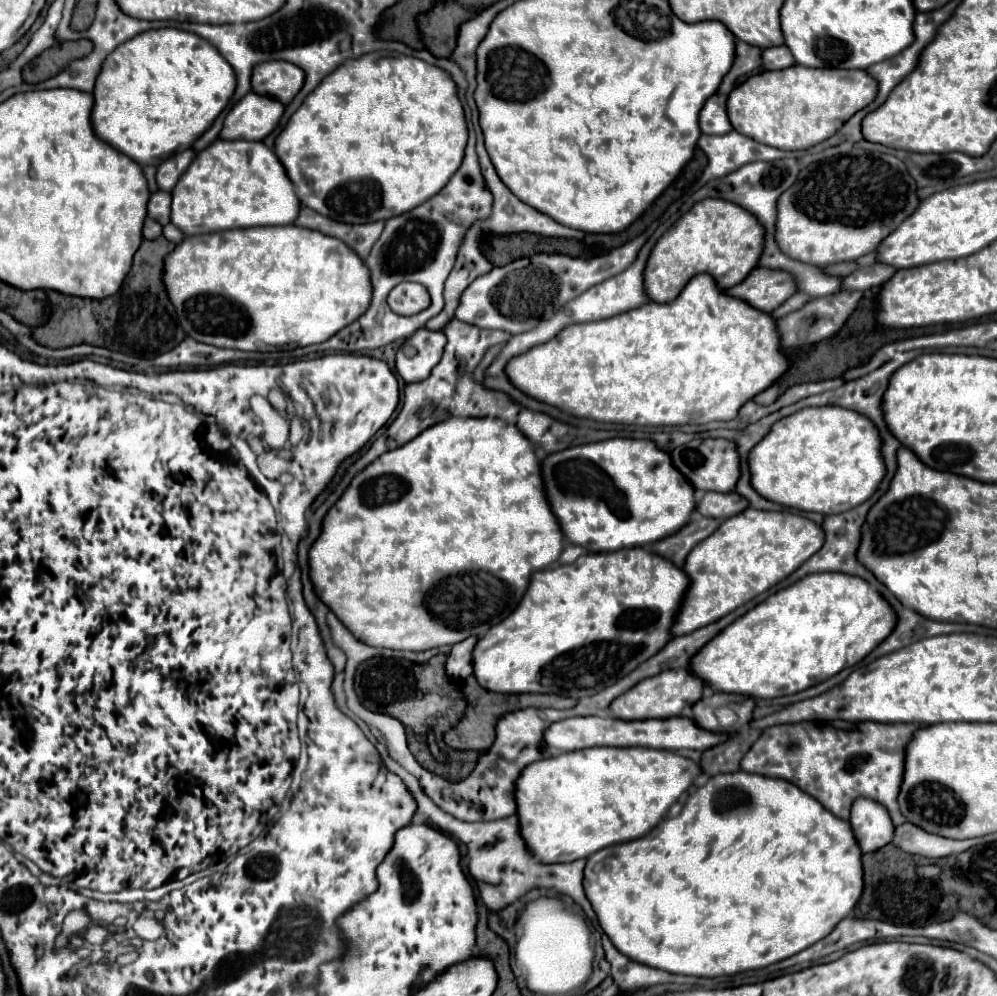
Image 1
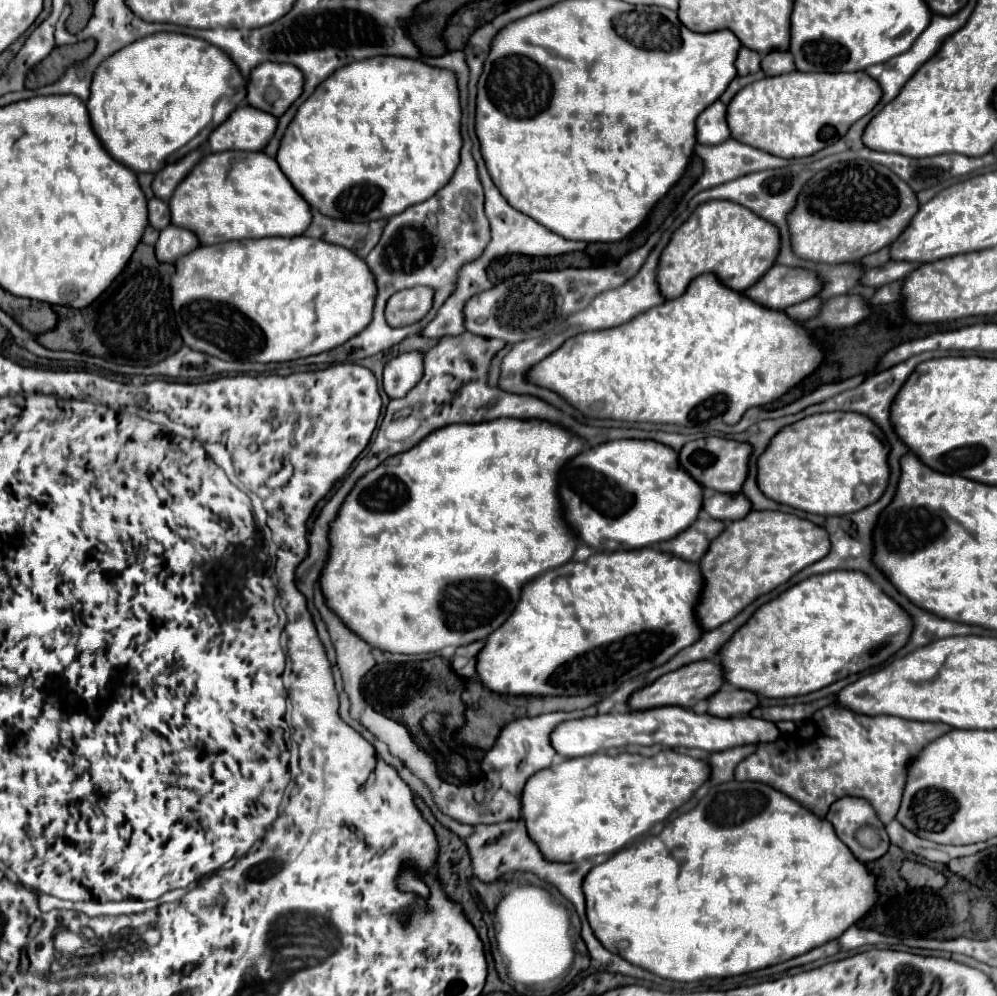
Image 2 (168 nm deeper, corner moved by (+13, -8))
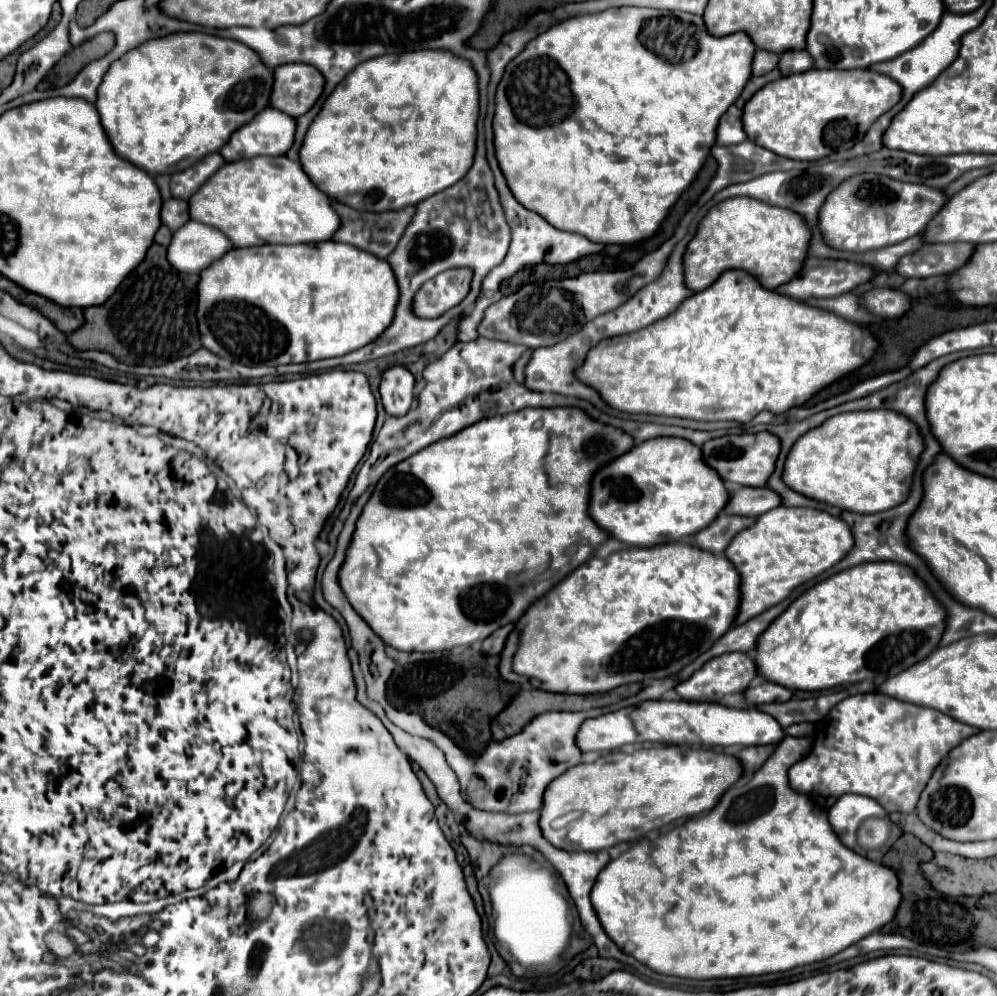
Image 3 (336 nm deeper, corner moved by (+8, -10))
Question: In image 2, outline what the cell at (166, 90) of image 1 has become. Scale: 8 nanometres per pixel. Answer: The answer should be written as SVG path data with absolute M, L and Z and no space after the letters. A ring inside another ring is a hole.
M157 32L125 46L111 58L103 60L91 82L91 98L87 110L95 134L105 150L121 164L135 172L159 172L155 164L177 162L191 150L207 142L209 134L223 124L229 114L243 104L247 96L247 80L237 64L207 40L179 32Z

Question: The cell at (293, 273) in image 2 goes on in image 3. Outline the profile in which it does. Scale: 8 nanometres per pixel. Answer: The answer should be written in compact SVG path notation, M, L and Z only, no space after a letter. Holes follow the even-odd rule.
M332 240L318 242L318 244L294 244L294 246L280 246L280 244L266 244L266 246L250 246L250 248L232 248L214 264L200 272L198 280L198 306L196 306L196 320L200 342L206 350L222 356L230 362L238 362L244 366L278 366L278 364L300 364L300 362L314 362L324 358L334 358L340 354L348 354L370 344L378 338L394 318L394 306L398 302L398 284L394 272L386 260L376 260L376 256L368 256L368 252L360 252L348 244L336 244Z

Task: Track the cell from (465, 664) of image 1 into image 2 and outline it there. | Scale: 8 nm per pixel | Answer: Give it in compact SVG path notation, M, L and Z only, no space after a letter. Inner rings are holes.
M485 640L481 642L473 642L469 646L461 646L457 648L455 656L451 658L451 666L459 676L471 678L475 676L475 664L477 664L477 654L481 652L481 648L485 646Z

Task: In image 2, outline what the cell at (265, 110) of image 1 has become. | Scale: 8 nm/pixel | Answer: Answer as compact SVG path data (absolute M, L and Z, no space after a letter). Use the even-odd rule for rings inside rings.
M249 104L239 106L227 122L213 130L209 136L209 150L211 152L225 152L225 150L247 150L257 152L263 150L277 130L277 118L257 110Z

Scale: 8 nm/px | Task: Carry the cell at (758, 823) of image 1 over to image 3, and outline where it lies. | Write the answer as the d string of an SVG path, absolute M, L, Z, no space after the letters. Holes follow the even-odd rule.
M786 736L776 748L776 752L766 760L766 764L754 772L754 776L746 784L738 784L728 788L722 798L718 800L716 808L706 812L704 816L690 818L682 826L676 826L674 830L662 834L656 840L638 840L632 844L626 852L622 852L616 860L600 872L596 878L596 884L592 888L592 906L594 912L604 928L604 932L610 936L612 942L620 946L624 954L634 956L638 962L646 964L658 974L670 974L670 976L680 976L680 978L690 978L690 980L708 980L708 978L740 978L740 976L760 976L760 974L770 974L770 972L784 972L794 966L804 966L812 964L824 958L830 958L844 948L856 944L856 940L868 936L868 932L878 930L886 922L890 922L896 914L896 908L900 904L900 890L898 890L898 878L896 872L866 860L852 852L850 848L844 848L840 844L838 836L832 832L828 824L827 813L816 805L808 796L800 796L798 792L792 792L788 786L788 768L796 762L802 760L812 748L812 738L802 736L802 738L792 738Z

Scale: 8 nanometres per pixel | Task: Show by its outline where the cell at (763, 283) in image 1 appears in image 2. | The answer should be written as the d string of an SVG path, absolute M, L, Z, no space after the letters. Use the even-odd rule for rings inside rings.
M775 264L755 286L745 290L745 294L761 306L785 310L797 302L817 296L821 288L817 272Z

